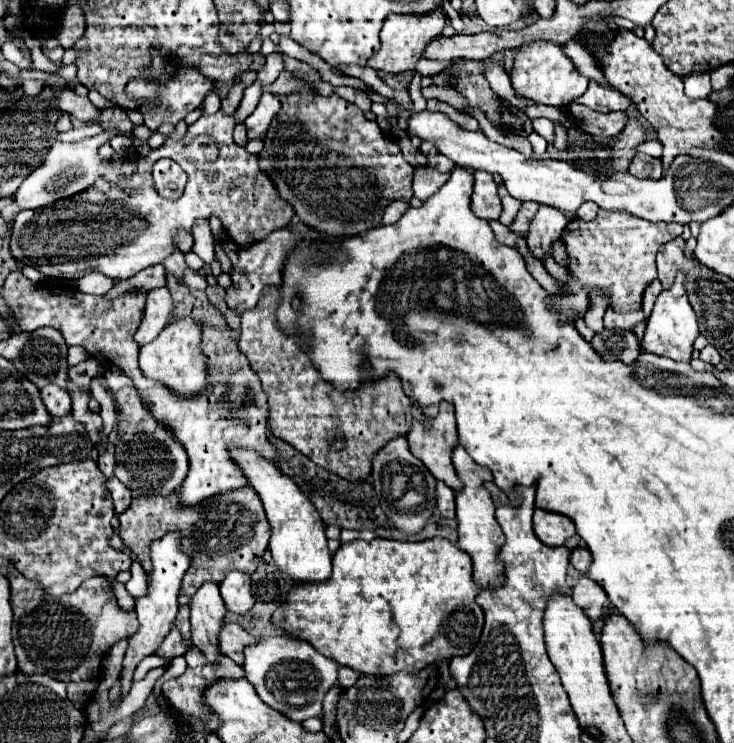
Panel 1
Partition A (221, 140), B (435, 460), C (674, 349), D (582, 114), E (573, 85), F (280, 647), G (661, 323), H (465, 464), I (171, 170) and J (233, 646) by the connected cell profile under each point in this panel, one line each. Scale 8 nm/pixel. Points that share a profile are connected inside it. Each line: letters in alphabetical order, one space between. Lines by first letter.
A
B
C G
D
E
F
H
I
J

